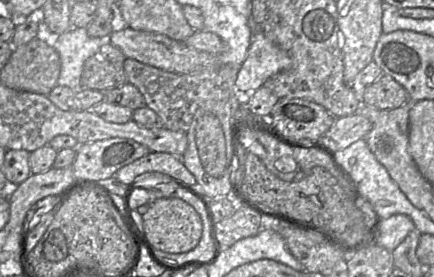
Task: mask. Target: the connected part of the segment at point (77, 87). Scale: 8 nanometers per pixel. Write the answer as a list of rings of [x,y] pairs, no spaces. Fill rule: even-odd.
[[[70,27],[69,30],[58,36],[48,37],[51,37],[51,45],[59,54],[61,60],[61,71],[57,85],[66,86],[75,94],[81,92],[84,89],[81,84],[81,74],[85,61],[91,56],[99,54],[100,47],[109,43],[109,37],[90,37],[87,29],[82,27]]]

